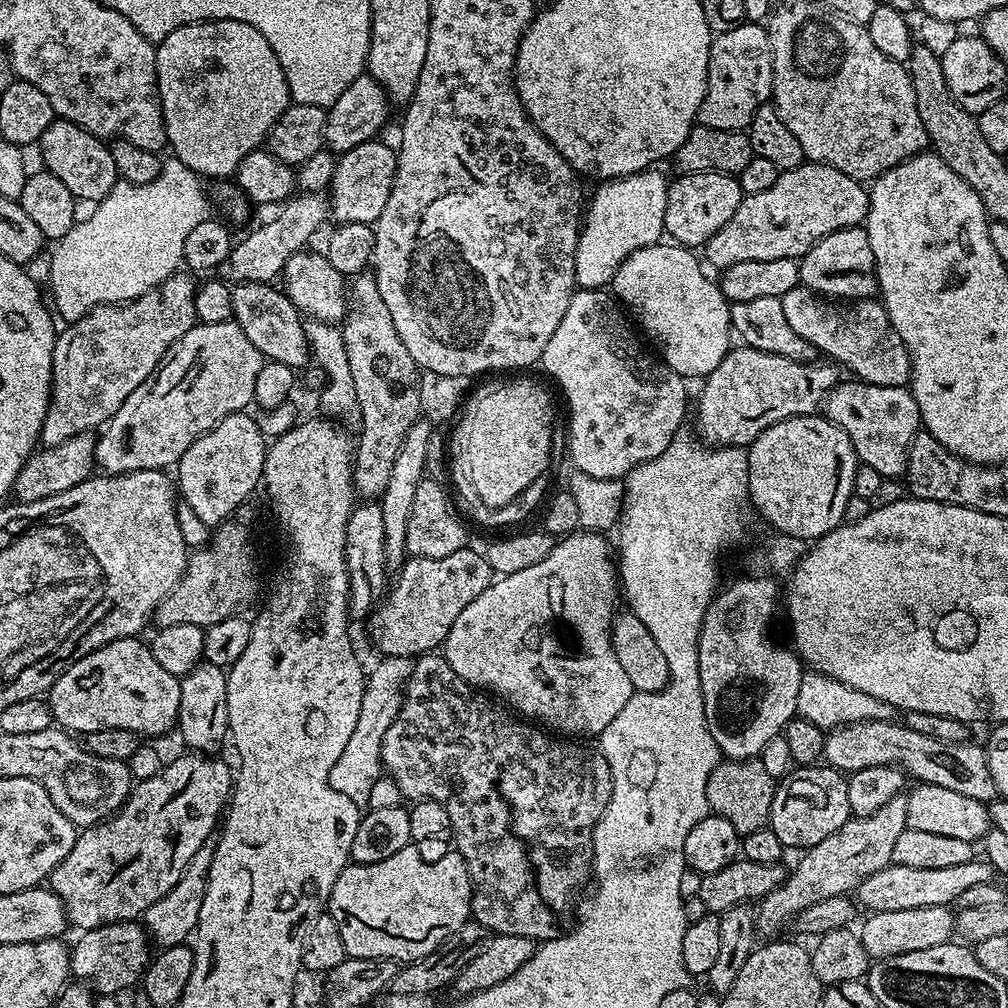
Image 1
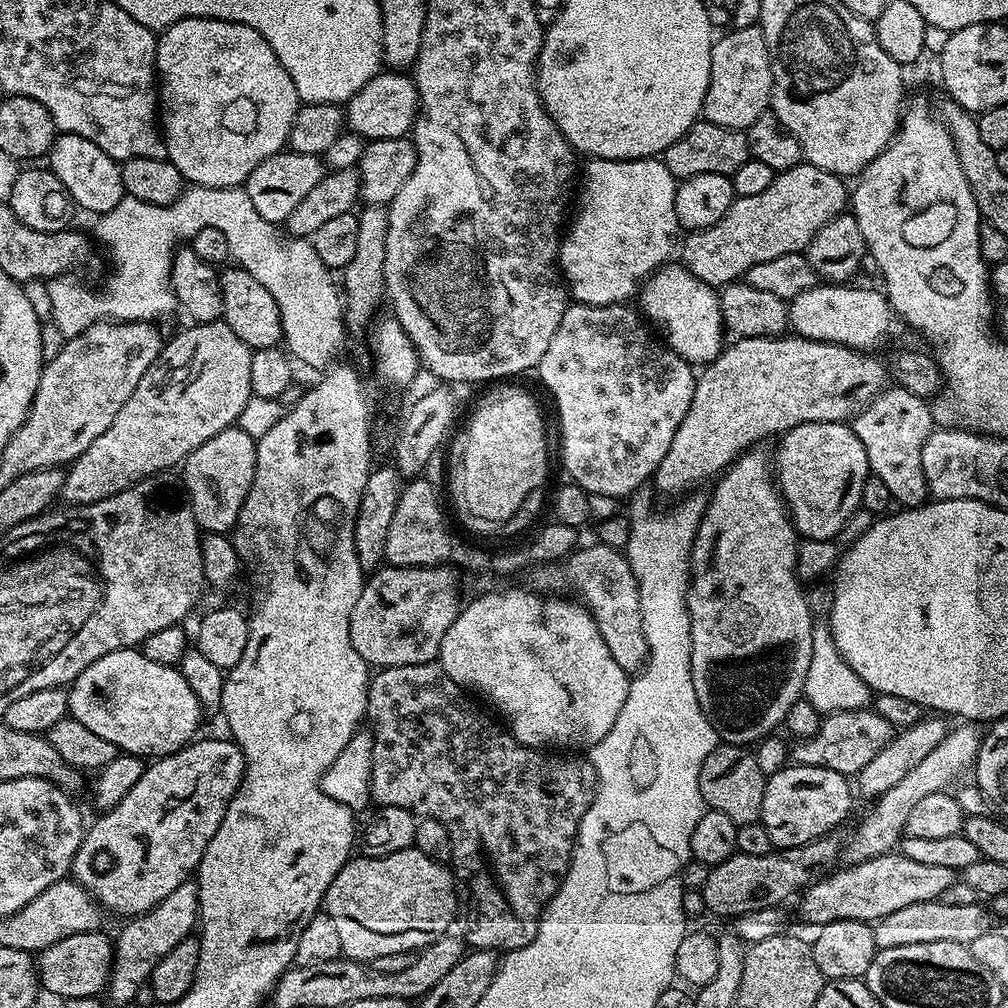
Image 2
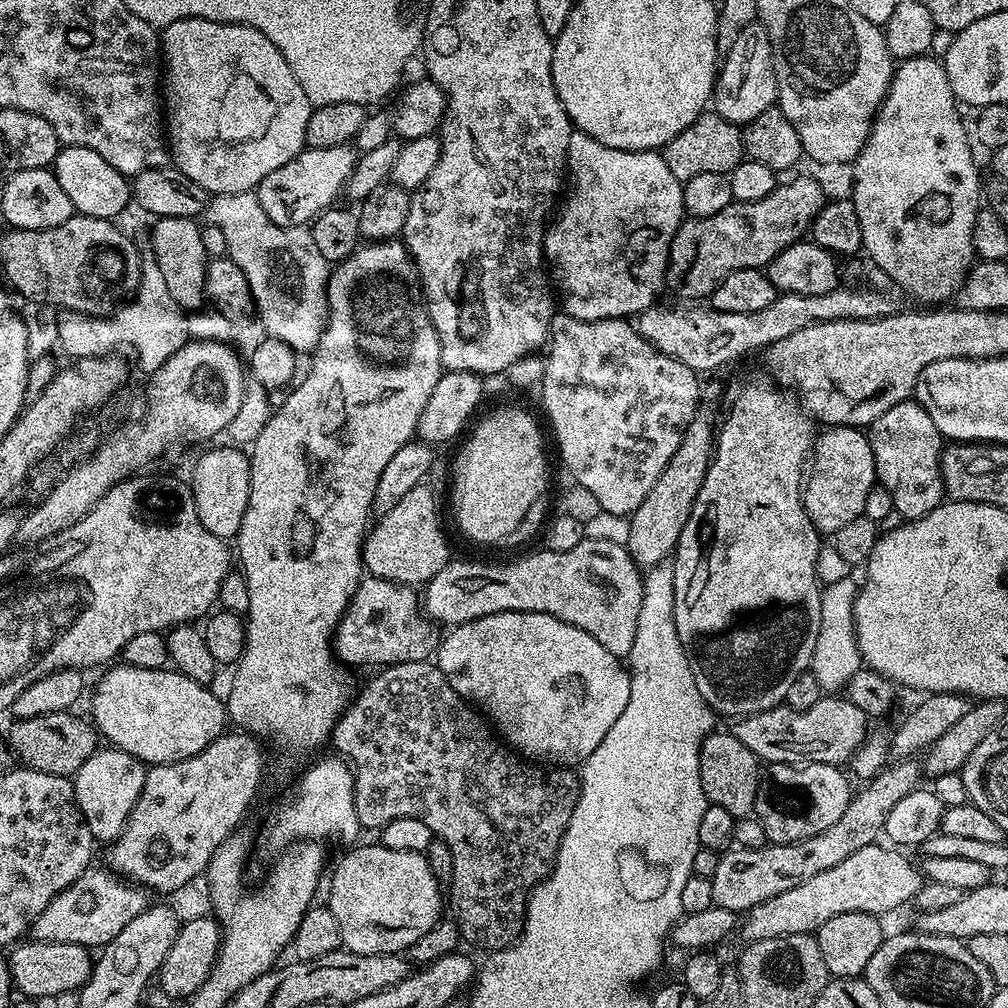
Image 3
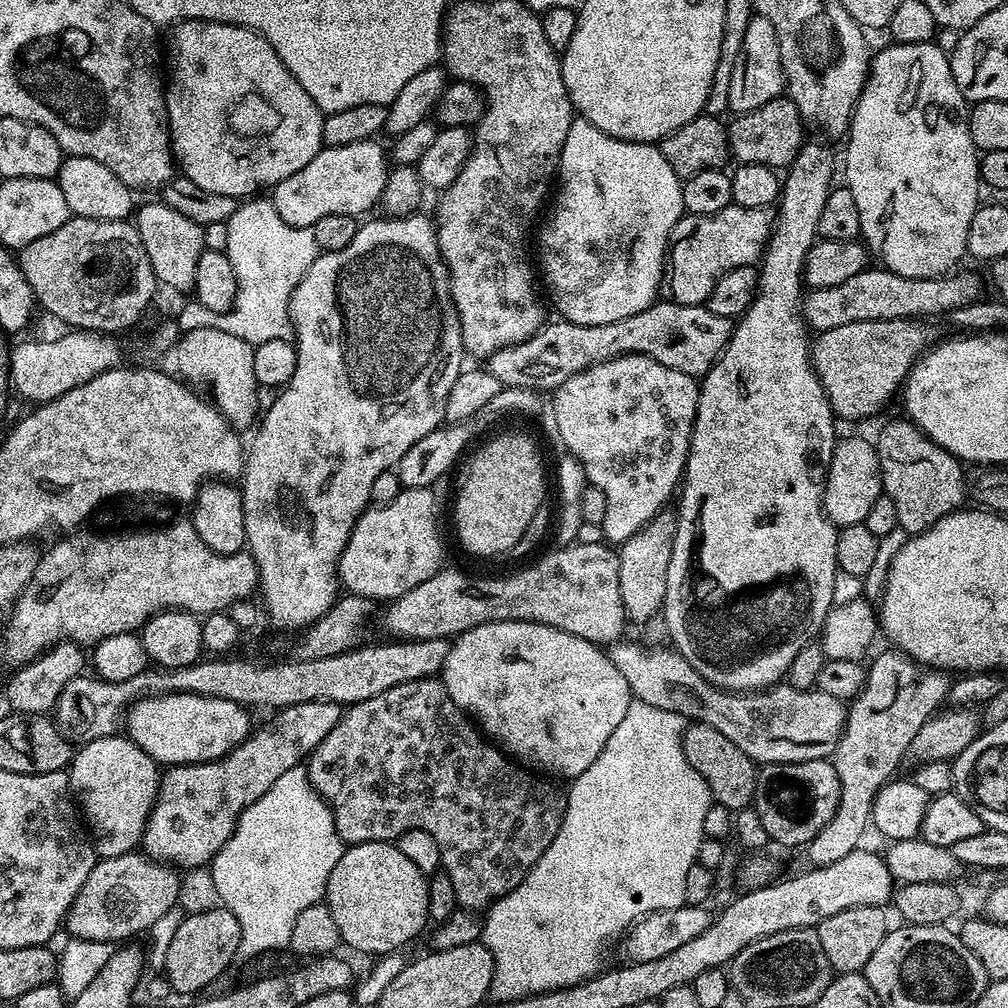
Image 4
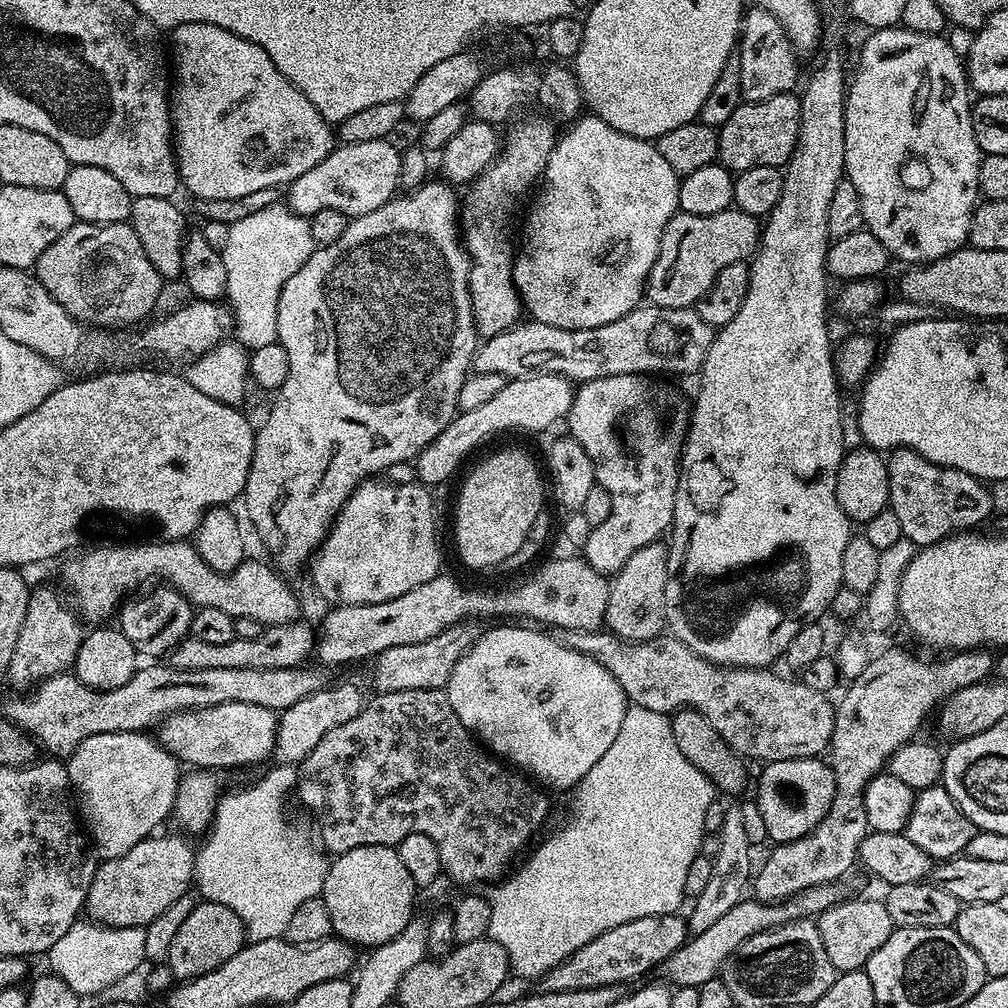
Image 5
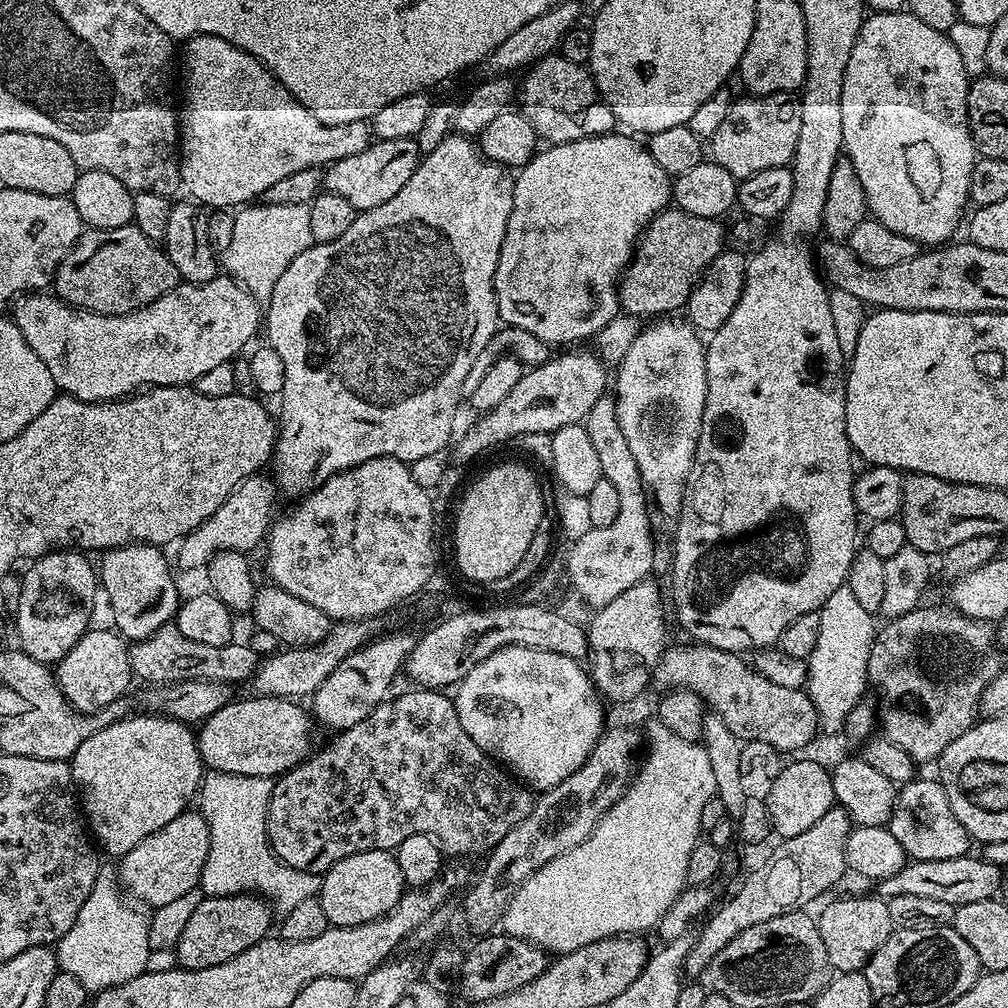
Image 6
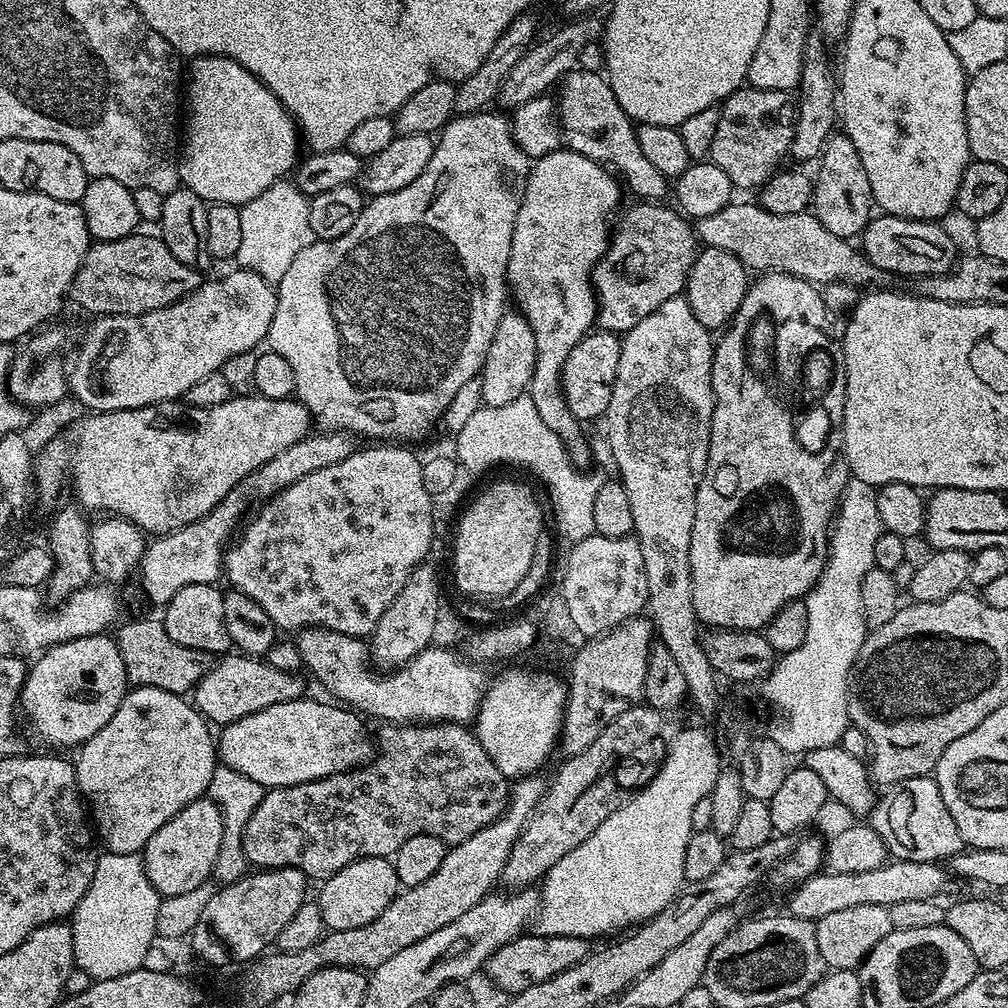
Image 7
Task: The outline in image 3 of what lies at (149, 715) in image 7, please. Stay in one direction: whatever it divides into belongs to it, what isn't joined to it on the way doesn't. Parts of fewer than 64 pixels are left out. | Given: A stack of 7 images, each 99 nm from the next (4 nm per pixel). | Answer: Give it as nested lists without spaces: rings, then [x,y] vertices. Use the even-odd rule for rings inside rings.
[[[101,747],[82,762],[72,780],[76,804],[80,807],[86,826],[90,826],[93,841],[111,842],[126,826],[138,798],[142,794],[146,765],[138,758],[123,752],[121,748]]]

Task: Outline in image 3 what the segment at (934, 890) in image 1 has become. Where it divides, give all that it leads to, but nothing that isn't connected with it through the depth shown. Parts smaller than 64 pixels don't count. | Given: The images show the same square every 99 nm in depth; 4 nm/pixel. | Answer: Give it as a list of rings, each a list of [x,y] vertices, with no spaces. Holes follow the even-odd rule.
[[[877,842],[870,846],[862,846],[862,850],[858,850],[855,854],[850,854],[850,858],[846,858],[846,862],[838,862],[838,866],[830,866],[830,870],[822,870],[822,874],[814,874],[814,878],[809,878],[806,882],[802,882],[802,886],[794,886],[790,890],[785,890],[782,894],[776,895],[775,898],[766,898],[766,902],[758,902],[758,906],[754,906],[746,913],[745,922],[742,924],[742,932],[744,928],[745,941],[751,942],[754,940],[765,940],[766,938],[782,938],[786,934],[812,934],[817,928],[822,926],[822,922],[830,922],[830,918],[835,918],[837,914],[854,914],[855,912],[868,912],[872,916],[880,916],[884,912],[892,912],[895,908],[900,908],[904,903],[915,901],[918,890],[926,883],[919,867],[915,863],[911,864],[906,857],[903,856],[903,851],[897,850],[895,847],[887,846],[883,848],[883,843]]]

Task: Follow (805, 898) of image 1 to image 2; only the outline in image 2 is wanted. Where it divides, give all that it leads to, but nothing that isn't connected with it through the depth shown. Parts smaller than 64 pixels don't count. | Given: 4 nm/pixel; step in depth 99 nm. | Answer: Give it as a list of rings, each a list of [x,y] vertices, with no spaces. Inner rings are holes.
[[[960,722],[957,725],[957,728],[955,725],[946,734],[946,738],[942,738],[942,742],[938,742],[938,746],[934,746],[934,750],[930,750],[930,754],[926,754],[926,758],[922,758],[922,762],[918,762],[918,766],[912,767],[902,777],[902,782],[898,782],[898,786],[890,786],[886,794],[875,797],[873,804],[876,805],[868,817],[857,826],[856,833],[843,845],[842,856],[848,864],[878,858],[893,851],[904,836],[906,817],[909,816],[910,810],[914,810],[914,802],[927,798],[929,794],[945,791],[949,787],[948,783],[963,768],[971,769],[975,765],[982,739],[981,729],[976,729],[979,727],[972,722]]]

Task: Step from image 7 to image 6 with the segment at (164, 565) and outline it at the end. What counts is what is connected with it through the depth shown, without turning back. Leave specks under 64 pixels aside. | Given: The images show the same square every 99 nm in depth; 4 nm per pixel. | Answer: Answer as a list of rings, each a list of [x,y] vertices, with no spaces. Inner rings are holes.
[[[257,474],[255,476],[246,477],[244,481],[241,482],[241,484],[239,484],[230,495],[228,495],[226,502],[222,502],[222,506],[218,506],[218,510],[214,510],[214,514],[212,517],[210,517],[209,520],[202,522],[202,526],[198,526],[192,533],[189,534],[189,536],[186,536],[183,540],[179,541],[178,549],[180,548],[180,553],[178,553],[176,556],[177,561],[175,560],[177,565],[180,563],[184,568],[200,568],[200,570],[204,570],[207,569],[208,563],[212,561],[213,558],[215,558],[218,552],[242,552],[248,554],[251,553],[251,548],[256,548],[259,546],[259,544],[261,547],[262,541],[265,539],[265,537],[267,537],[269,527],[273,523],[274,515],[272,516],[272,507],[274,507],[276,504],[276,496],[278,497],[278,488],[274,483],[273,477],[271,475],[268,475],[269,477],[264,475],[265,474]]]

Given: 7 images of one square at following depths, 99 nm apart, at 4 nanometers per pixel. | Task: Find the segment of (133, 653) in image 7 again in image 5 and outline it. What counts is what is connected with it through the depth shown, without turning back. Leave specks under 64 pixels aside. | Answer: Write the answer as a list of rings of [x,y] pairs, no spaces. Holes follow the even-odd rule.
[[[297,618],[291,624],[270,624],[260,633],[258,638],[236,638],[230,642],[221,642],[219,646],[215,642],[202,642],[198,637],[189,635],[170,653],[171,667],[178,670],[274,670],[275,668],[298,668],[305,663],[307,656],[313,655],[318,639],[314,628],[303,624],[303,619]]]

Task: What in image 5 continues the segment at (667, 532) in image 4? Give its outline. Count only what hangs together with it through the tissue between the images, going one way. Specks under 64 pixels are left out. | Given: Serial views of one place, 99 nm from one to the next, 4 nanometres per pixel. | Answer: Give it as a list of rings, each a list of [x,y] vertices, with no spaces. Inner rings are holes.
[[[667,543],[647,544],[634,550],[634,554],[626,558],[626,566],[622,566],[620,571],[611,577],[604,619],[607,631],[629,642],[655,640],[661,635],[666,628],[664,607],[666,606],[667,577]]]

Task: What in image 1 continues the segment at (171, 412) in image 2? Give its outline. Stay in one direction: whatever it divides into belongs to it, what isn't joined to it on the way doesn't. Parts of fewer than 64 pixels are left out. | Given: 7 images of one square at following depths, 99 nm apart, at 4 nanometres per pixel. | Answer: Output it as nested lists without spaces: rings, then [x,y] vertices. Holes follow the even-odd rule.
[[[235,319],[213,324],[197,322],[193,328],[186,330],[186,334],[182,334],[182,338],[178,338],[178,342],[174,342],[174,346],[170,346],[170,350],[166,350],[166,354],[156,363],[156,369],[146,378],[146,382],[142,382],[142,386],[138,386],[138,390],[134,390],[134,394],[130,394],[130,398],[126,398],[126,402],[122,402],[122,406],[112,415],[112,419],[99,433],[96,442],[96,468],[101,473],[118,476],[134,470],[168,470],[179,464],[182,454],[186,454],[186,450],[190,450],[190,446],[194,446],[194,442],[198,438],[202,438],[202,434],[206,434],[214,425],[222,422],[222,418],[235,412],[243,412],[249,407],[247,404],[253,403],[254,382],[258,382],[258,370],[262,370],[265,362],[258,346],[254,346],[254,342],[250,342],[250,338],[246,338],[246,334],[242,334],[242,326],[238,326]]]

